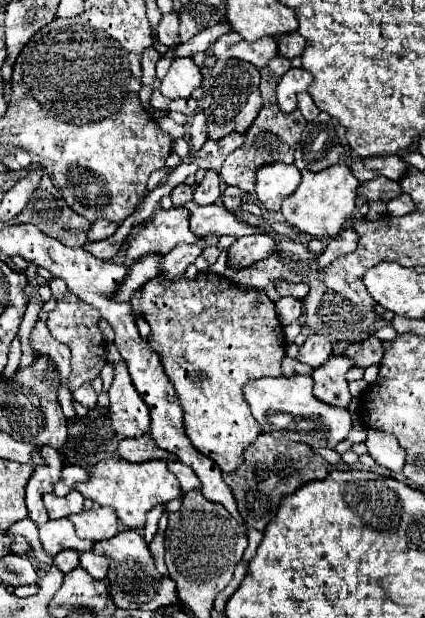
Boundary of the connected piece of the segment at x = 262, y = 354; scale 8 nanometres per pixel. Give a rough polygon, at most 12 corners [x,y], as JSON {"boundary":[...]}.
{"boundary":[[149,279],[141,313],[225,473],[263,431],[243,387],[281,377],[275,303],[231,279]]}

